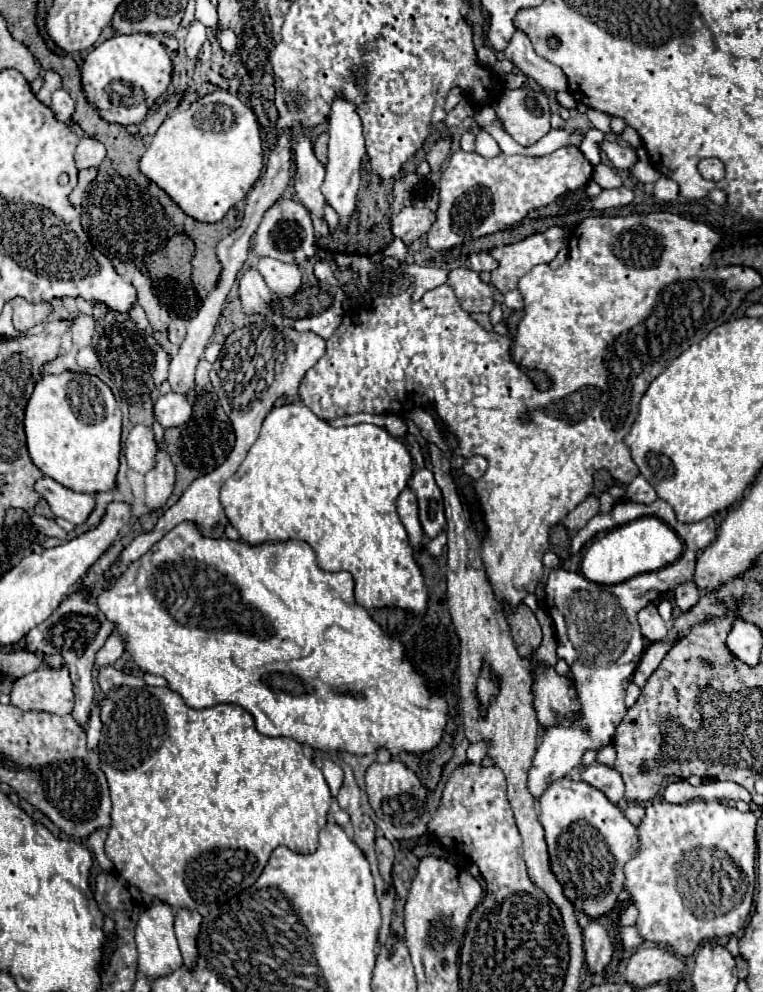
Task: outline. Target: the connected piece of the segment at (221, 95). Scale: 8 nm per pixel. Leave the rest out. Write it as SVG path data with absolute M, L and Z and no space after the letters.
M218 89L186 111L172 113L160 125L140 159L140 171L164 189L186 215L202 223L216 223L258 181L264 167L262 153L260 125L254 111L238 97Z

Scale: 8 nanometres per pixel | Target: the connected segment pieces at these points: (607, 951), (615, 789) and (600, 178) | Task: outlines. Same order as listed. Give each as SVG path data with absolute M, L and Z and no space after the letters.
M590 919L590 923L584 927L584 951L586 963L594 973L602 973L612 959L614 947L610 935L596 919Z
M594 763L582 771L582 781L600 789L614 805L618 805L624 797L624 781L622 775L602 763Z
M596 165L594 167L594 181L602 187L602 189L612 189L612 187L620 187L622 179L616 175L616 171L608 165Z

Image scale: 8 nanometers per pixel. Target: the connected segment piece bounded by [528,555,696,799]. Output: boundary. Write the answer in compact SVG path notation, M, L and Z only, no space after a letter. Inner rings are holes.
M682 555L680 561L674 561L668 567L636 575L618 585L598 585L588 581L584 575L564 569L550 571L546 583L546 607L556 629L558 659L568 663L568 679L572 679L572 683L576 683L576 691L580 691L584 723L580 723L580 727L576 727L576 723L570 723L568 727L548 727L548 731L542 733L528 773L528 787L536 799L552 781L566 777L572 769L580 767L588 749L600 749L612 743L614 731L626 715L626 687L644 653L644 637L636 615L648 603L658 601L680 583L688 583L694 575L694 565L696 555ZM624 653L626 661L620 661Z

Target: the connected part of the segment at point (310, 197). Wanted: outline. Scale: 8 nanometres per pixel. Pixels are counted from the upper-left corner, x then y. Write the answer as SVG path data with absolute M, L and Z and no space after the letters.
M298 135L294 143L294 163L296 163L296 175L294 175L294 189L302 205L322 217L324 215L324 195L320 191L320 185L324 183L326 169L316 159L312 151L312 141L308 135Z

